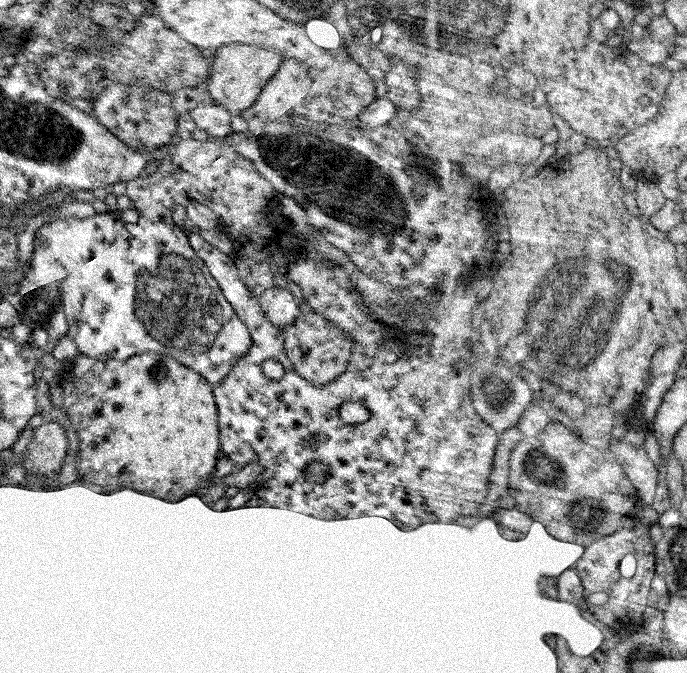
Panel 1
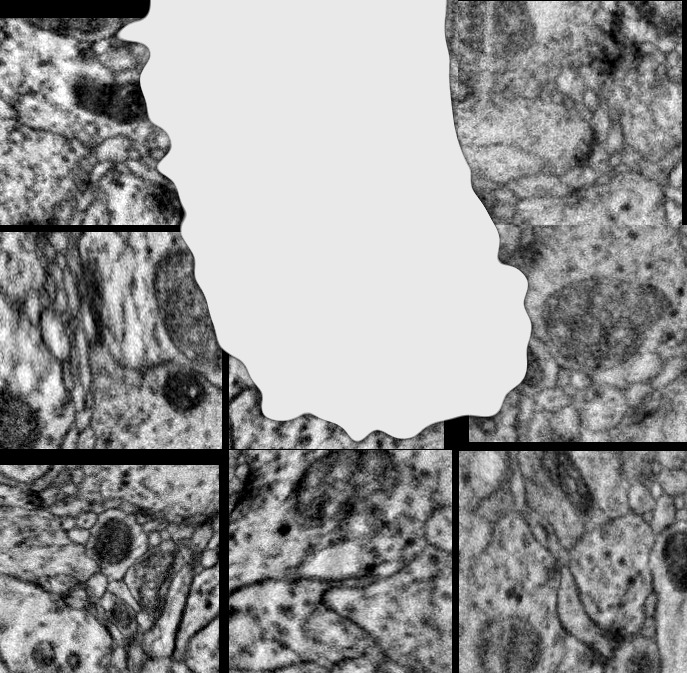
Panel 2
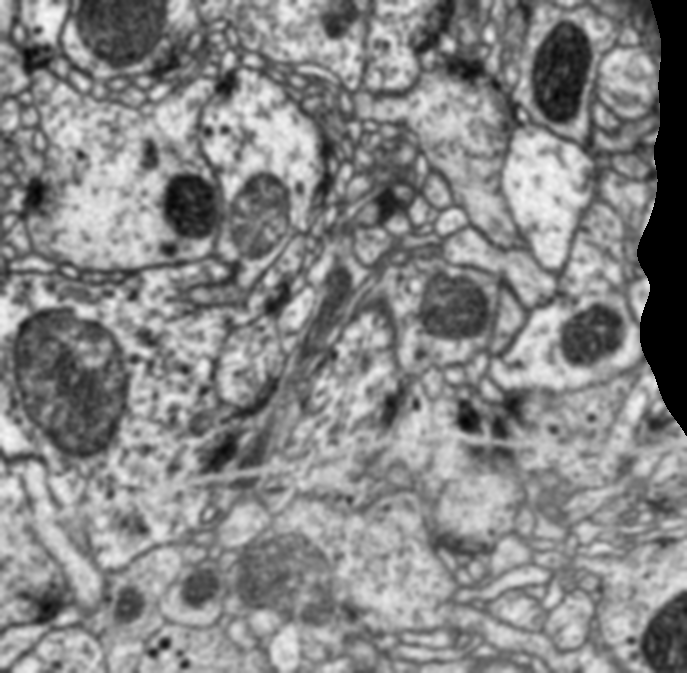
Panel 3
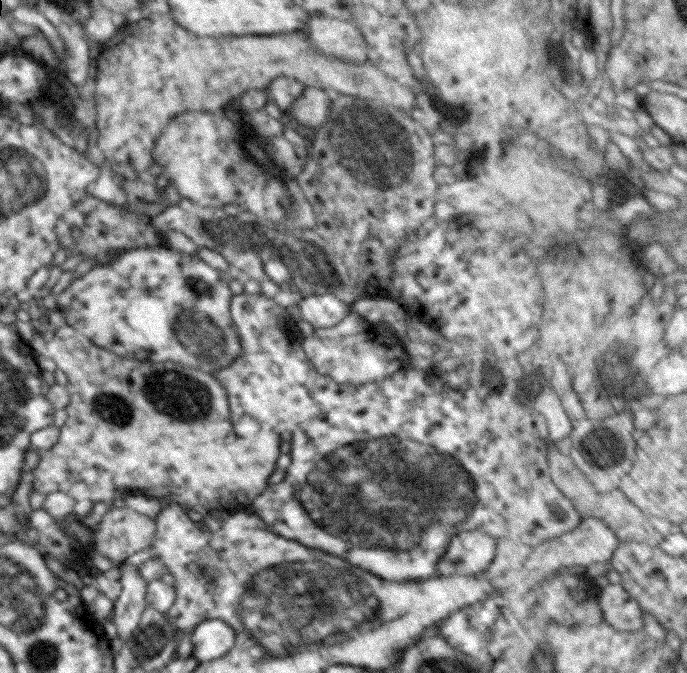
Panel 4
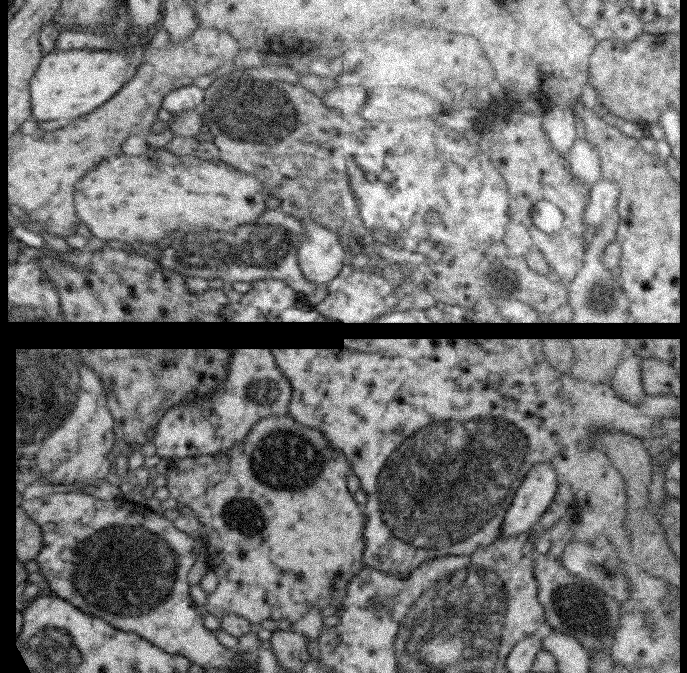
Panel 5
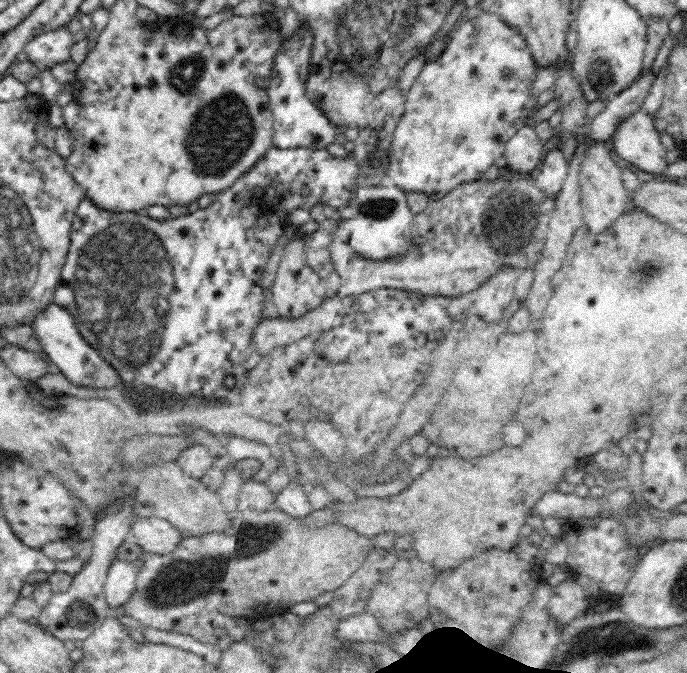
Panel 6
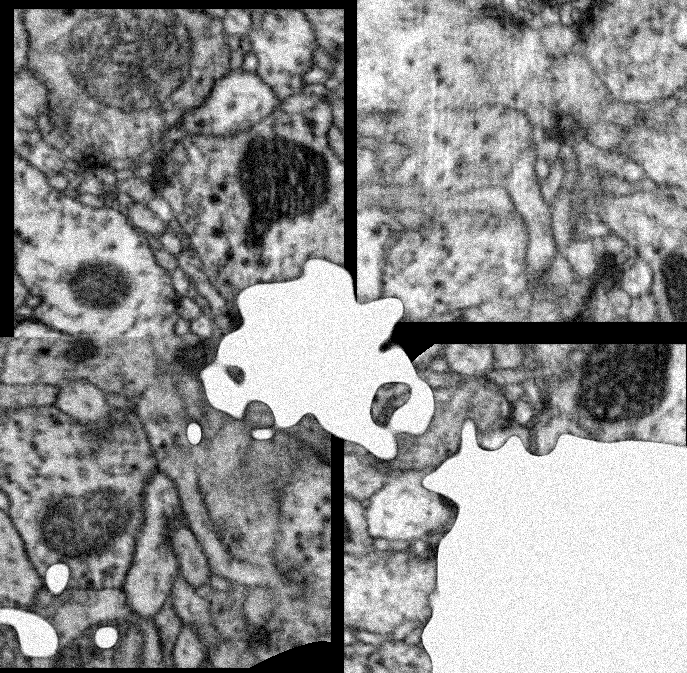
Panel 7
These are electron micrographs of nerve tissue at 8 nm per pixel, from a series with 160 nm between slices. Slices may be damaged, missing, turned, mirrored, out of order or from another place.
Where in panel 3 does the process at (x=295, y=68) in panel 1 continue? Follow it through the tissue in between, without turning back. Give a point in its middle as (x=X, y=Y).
(x=436, y=311)

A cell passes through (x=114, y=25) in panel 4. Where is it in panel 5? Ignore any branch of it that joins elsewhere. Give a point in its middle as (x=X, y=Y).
(x=21, y=53)

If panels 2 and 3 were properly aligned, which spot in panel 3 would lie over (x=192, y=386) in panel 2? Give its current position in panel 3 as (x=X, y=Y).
(x=199, y=219)

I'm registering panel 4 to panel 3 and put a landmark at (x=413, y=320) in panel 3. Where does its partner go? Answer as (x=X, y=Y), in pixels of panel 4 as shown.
(x=383, y=189)

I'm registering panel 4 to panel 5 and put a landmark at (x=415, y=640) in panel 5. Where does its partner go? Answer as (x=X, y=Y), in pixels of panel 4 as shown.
(x=261, y=581)

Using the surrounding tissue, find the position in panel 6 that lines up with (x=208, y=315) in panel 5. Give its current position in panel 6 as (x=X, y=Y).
(x=350, y=94)

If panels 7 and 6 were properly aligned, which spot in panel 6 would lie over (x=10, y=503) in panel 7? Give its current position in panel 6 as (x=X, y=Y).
(x=173, y=229)

